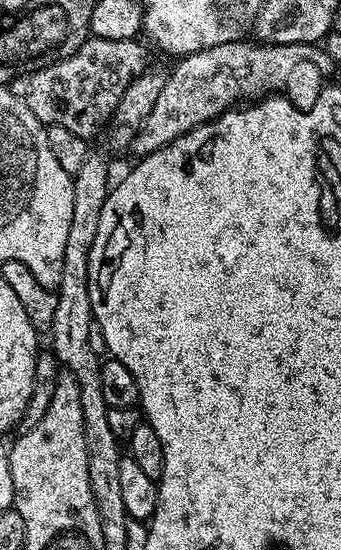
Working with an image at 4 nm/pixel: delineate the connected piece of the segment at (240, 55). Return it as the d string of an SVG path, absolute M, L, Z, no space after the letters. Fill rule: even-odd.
M240 38L231 44L222 44L201 50L197 54L189 54L178 61L172 72L166 73L167 81L161 86L161 94L157 102L153 102L153 110L145 114L145 122L131 139L130 151L142 158L161 150L169 142L181 138L197 126L208 124L236 107L246 96L262 98L279 94L288 86L283 83L283 60L287 60L285 45L255 43L246 44Z

